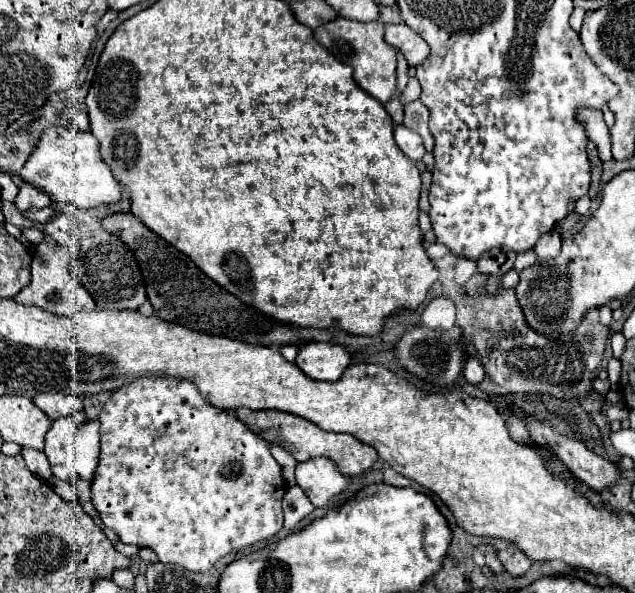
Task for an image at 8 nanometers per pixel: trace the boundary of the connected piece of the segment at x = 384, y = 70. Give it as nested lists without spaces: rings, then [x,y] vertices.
[[[334,18],[314,30],[314,38],[340,62],[354,68],[356,84],[380,100],[382,104],[394,96],[396,88],[396,50],[384,42],[384,24],[378,20],[356,22],[348,18]]]

